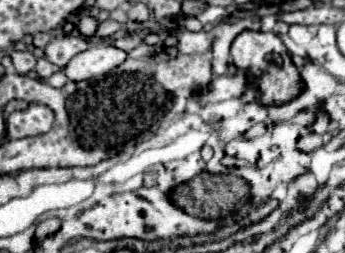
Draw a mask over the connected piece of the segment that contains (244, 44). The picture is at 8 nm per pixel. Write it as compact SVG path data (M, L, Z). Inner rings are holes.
M246 30L232 42L230 54L232 54L234 66L244 70L248 74L246 78L258 88L258 102L260 104L266 104L266 106L276 104L276 106L280 106L280 104L286 104L286 102L290 102L290 100L294 100L296 96L302 94L304 82L302 82L300 72L294 66L290 54L288 54L288 50L286 50L286 46L284 46L284 42L280 40L278 34L274 34L274 32L248 32ZM272 52L278 52L284 58L282 68L276 68L274 64L270 64L266 60L266 56L272 54Z

